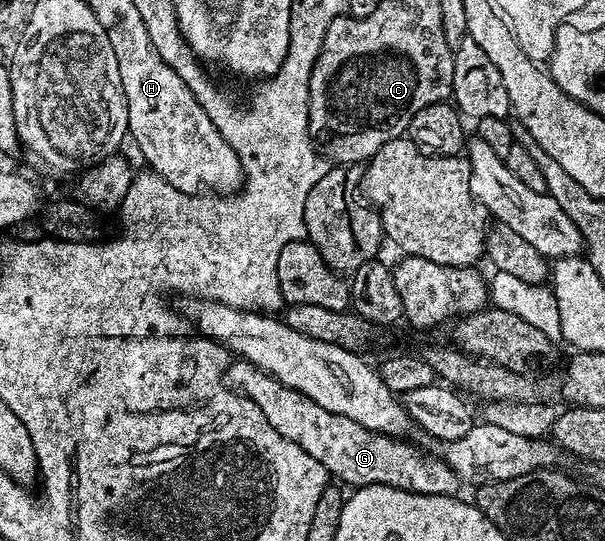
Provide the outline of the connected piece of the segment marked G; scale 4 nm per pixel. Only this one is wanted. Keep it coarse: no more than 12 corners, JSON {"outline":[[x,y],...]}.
{"outline":[[239,358],[226,383],[344,485],[454,496],[442,455],[371,432]]}

